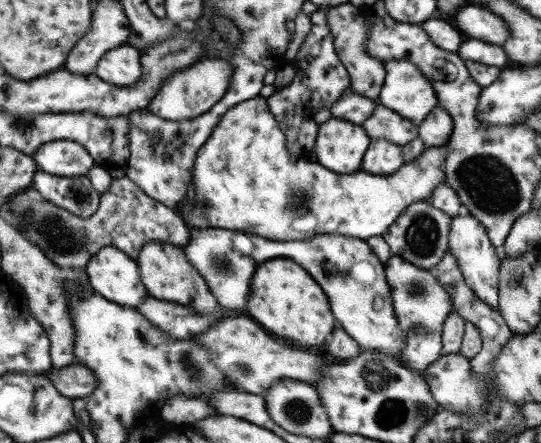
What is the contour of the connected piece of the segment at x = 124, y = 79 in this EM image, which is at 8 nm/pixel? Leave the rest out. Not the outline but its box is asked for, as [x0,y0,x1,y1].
[94,44,141,88]

